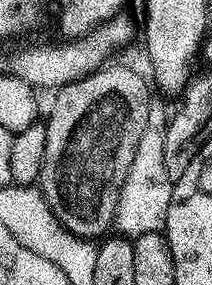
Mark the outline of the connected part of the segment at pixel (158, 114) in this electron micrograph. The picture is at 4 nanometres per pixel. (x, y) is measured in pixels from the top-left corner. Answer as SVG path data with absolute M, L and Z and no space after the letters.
M156 103L149 107L146 130L142 134L140 145L134 154L130 174L126 174L124 192L128 194L121 195L116 207L114 224L125 237L135 238L151 232L164 232L166 214L172 205L172 185L174 183L170 178L166 178L165 143L169 119L169 109L166 110L162 105Z

